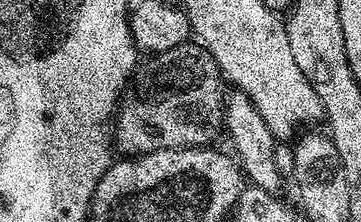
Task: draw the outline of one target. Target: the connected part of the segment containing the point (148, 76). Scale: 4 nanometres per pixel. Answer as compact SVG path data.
M189 41L178 45L174 49L170 49L161 55L151 56L147 60L149 63L139 68L135 72L134 78L131 80L130 86L125 90L120 106L114 116L114 143L117 148L124 150L123 154L128 157L137 155L145 155L148 151L161 151L167 147L203 147L213 142L212 138L216 134L221 134L222 120L224 118L224 101L226 98L226 79L221 74L220 67L216 64L214 57L208 50L205 50L199 42Z

